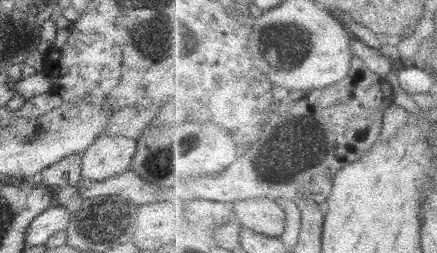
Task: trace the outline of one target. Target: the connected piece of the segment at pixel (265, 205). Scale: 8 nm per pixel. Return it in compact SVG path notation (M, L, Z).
M250 199L235 203L237 220L245 228L273 237L280 237L286 232L288 218L286 210L278 204L278 200Z

